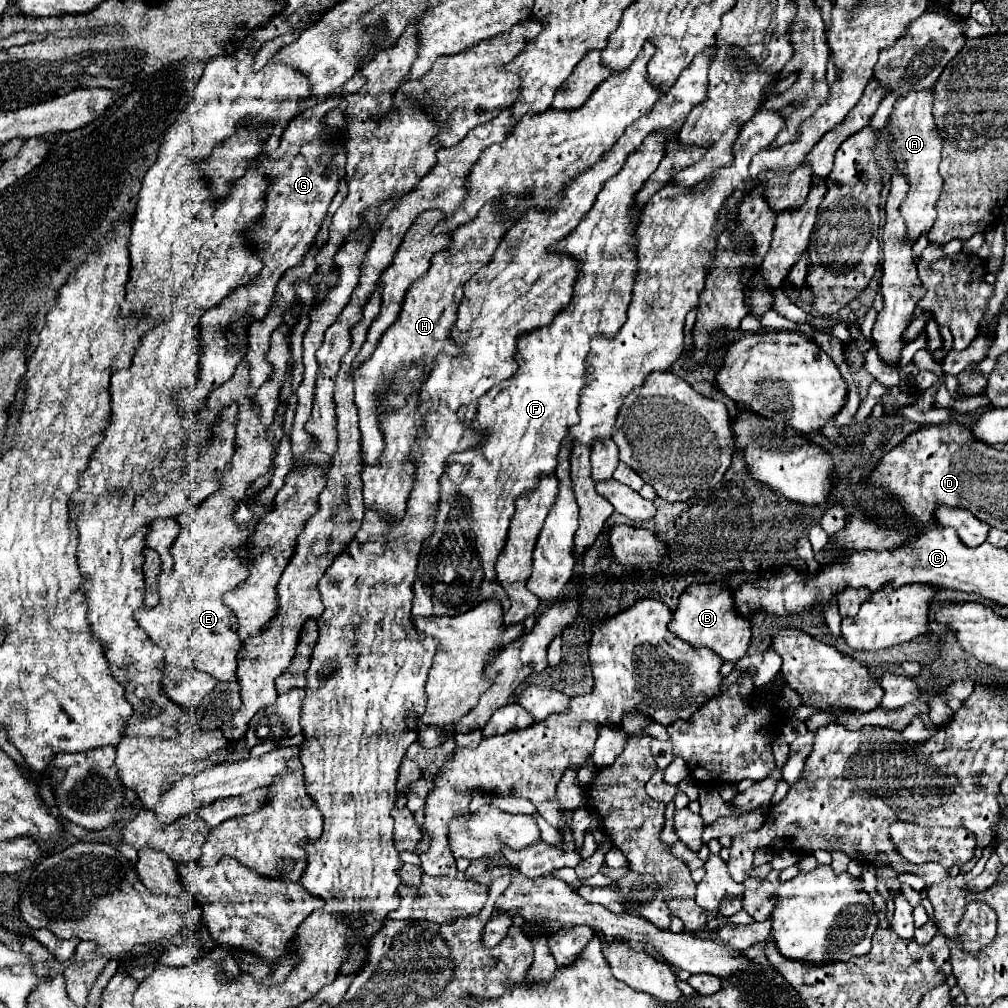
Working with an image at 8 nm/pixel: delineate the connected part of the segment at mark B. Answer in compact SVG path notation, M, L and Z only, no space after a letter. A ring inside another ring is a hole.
M722 581L694 583L680 595L680 605L670 621L670 631L690 643L692 647L710 647L724 661L738 661L746 655L752 637L750 619L740 615L734 605L734 593L730 585Z

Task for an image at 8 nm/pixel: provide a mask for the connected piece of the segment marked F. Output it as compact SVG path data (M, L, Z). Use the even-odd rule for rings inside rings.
M676 125L676 129L668 129L668 133L664 131L656 131L656 133L650 133L644 141L642 141L642 149L640 151L634 151L632 155L628 155L628 161L624 163L624 167L620 169L620 173L616 173L612 179L608 179L602 187L602 191L598 193L592 209L586 213L586 217L580 221L580 225L562 241L554 243L550 247L550 251L558 251L558 253L566 253L574 259L578 259L582 263L580 267L580 273L576 275L576 285L574 285L574 293L572 293L572 301L552 319L550 325L546 327L540 327L540 329L534 329L532 333L524 333L520 339L518 339L518 345L516 345L516 363L518 363L518 371L508 379L508 381L502 381L498 383L496 387L492 387L482 399L480 399L480 405L478 405L478 415L476 419L472 421L470 427L474 427L480 435L482 435L482 443L470 451L464 451L464 453L454 453L448 463L460 463L464 469L462 469L462 475L460 475L460 481L450 481L448 477L442 477L442 491L440 491L440 509L438 509L438 519L436 519L436 529L434 529L434 535L424 543L422 547L422 553L420 553L420 565L418 565L418 581L414 585L414 607L412 607L412 615L450 615L450 603L448 605L442 605L442 597L450 597L450 595L456 595L456 593L474 593L474 595L488 595L488 597L494 597L496 595L496 589L494 589L494 575L492 575L492 565L496 563L496 557L500 555L500 551L504 549L504 543L506 543L506 535L508 535L508 527L510 527L510 519L514 515L514 501L518 499L518 495L522 495L524 491L532 491L536 489L538 485L538 479L540 479L540 473L552 473L556 469L556 457L558 457L558 451L560 451L560 443L562 439L568 435L568 429L572 425L576 425L578 421L578 401L580 401L580 393L586 385L586 355L588 355L588 349L590 349L590 339L596 337L596 335L604 335L604 337L614 337L620 327L624 325L626 321L626 311L628 311L628 305L630 305L630 297L632 297L632 285L634 285L634 277L636 277L636 239L634 239L634 231L636 231L636 225L638 225L638 211L634 209L634 203L636 203L636 195L638 191L644 187L644 181L648 181L648 177L656 171L658 163L662 161L664 157L664 149L666 149L666 143L668 139L666 137L676 137L678 135L678 129L680 125Z

